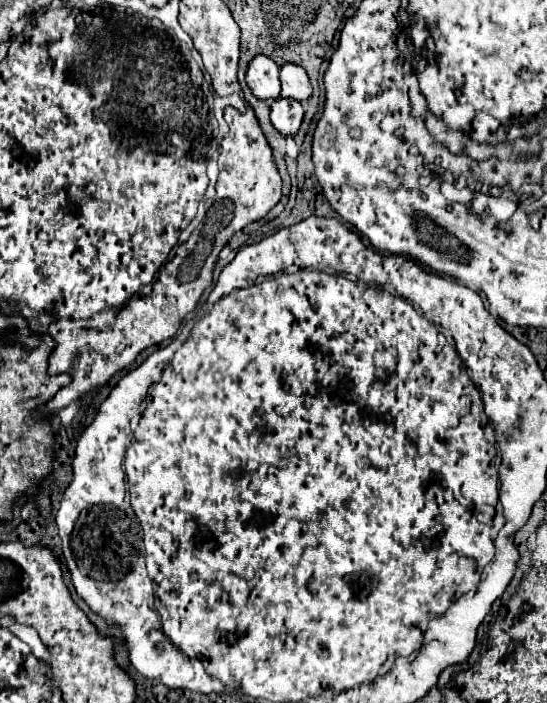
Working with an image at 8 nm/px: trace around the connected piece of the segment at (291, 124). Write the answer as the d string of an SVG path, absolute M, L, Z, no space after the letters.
M279 96L271 102L271 122L281 134L295 134L303 120L303 106L297 100Z

